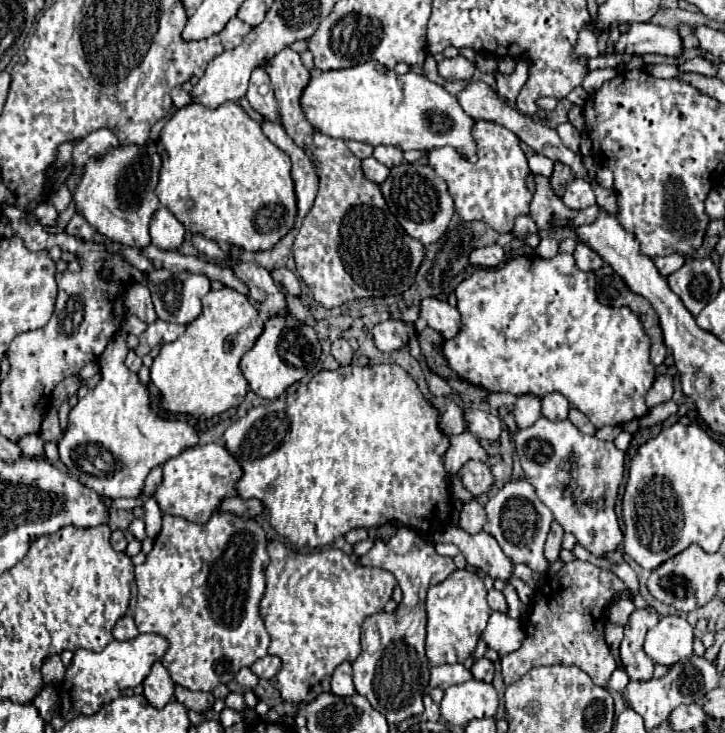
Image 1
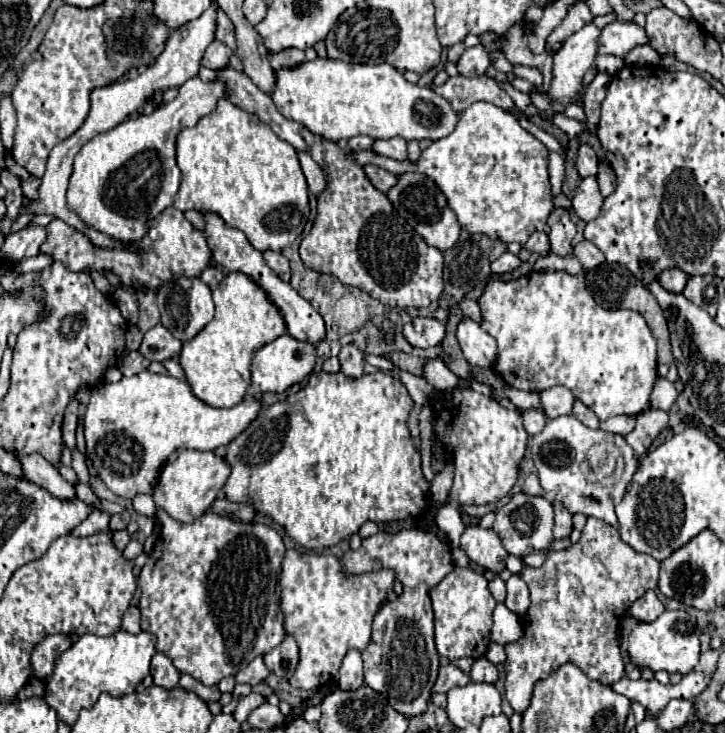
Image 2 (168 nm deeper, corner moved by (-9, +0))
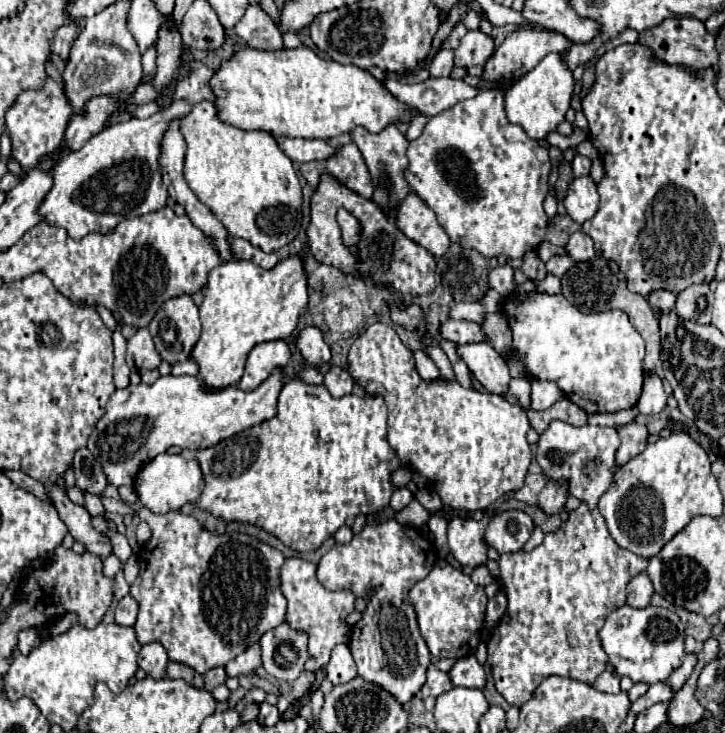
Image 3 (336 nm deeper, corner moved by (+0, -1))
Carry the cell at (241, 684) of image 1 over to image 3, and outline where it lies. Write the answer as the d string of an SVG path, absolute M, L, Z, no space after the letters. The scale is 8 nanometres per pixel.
M253 644L237 658L227 662L225 670L227 670L227 676L241 676L241 674L253 674L259 666L261 666L261 648L259 644Z

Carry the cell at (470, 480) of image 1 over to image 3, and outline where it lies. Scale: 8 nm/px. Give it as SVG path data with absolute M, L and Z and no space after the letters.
M371 324L353 344L349 350L349 368L347 372L351 378L363 386L363 390L371 396L383 396L389 418L387 418L387 432L389 432L389 446L395 450L401 466L411 466L419 474L423 474L431 488L439 492L445 510L485 510L493 504L499 496L517 492L523 486L529 462L531 462L531 446L527 442L529 420L525 410L519 404L509 402L503 396L477 392L473 388L463 388L459 382L449 382L443 378L437 380L423 380L417 374L413 354L403 346L399 336L389 324Z

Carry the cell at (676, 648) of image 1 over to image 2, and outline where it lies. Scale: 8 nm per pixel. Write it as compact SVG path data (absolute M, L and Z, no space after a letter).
M664 611L656 621L652 623L640 623L634 617L626 617L620 623L620 647L628 651L630 661L636 667L650 667L652 671L668 671L668 673L690 673L700 657L700 629L696 621L686 611Z

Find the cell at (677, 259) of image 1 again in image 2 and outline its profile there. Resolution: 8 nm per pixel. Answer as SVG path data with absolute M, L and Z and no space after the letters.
M664 269L660 275L658 275L658 281L664 289L672 291L672 293L682 293L684 285L686 285L686 279L688 275L682 273L682 269Z

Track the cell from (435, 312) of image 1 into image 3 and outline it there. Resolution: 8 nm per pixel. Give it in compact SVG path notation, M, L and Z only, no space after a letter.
M489 342L463 344L457 346L457 354L467 362L469 370L491 394L505 394L509 390L509 366L503 356L499 356Z

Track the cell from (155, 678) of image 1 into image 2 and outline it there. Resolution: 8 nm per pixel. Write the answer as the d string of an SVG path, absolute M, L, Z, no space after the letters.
M156 653L152 657L152 679L154 679L154 685L158 685L158 687L174 689L178 685L180 673L166 655Z

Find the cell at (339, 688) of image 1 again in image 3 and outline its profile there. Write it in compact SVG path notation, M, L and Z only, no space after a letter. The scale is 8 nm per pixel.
M339 644L339 646L333 648L331 660L329 660L325 670L327 670L327 678L333 684L343 684L343 682L349 682L357 676L355 660L353 660L351 650L349 650L347 644Z

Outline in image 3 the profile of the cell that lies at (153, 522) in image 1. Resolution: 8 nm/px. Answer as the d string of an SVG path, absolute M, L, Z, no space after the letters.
M273 370L273 374L255 390L243 392L237 386L227 386L221 390L209 390L199 376L161 376L157 378L155 384L145 386L145 384L129 384L123 390L115 390L107 402L107 412L105 416L97 422L93 434L89 436L87 448L93 452L93 456L101 462L109 484L113 486L133 486L137 472L151 462L157 454L167 452L171 446L181 446L181 448L209 448L215 446L217 442L243 432L255 424L261 424L277 414L277 398L283 388L283 372Z

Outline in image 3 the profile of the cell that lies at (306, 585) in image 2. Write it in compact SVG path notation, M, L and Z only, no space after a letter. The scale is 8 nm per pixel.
M289 558L283 568L281 568L281 590L289 602L287 606L287 622L297 628L297 630L305 630L309 634L309 654L311 658L305 664L305 670L317 672L319 668L327 666L331 650L349 640L349 632L351 628L343 624L343 618L353 612L353 602L355 596L349 590L339 590L339 592L331 592L325 586L319 584L317 576L315 576L315 564L307 562L307 560L299 560L299 558Z

